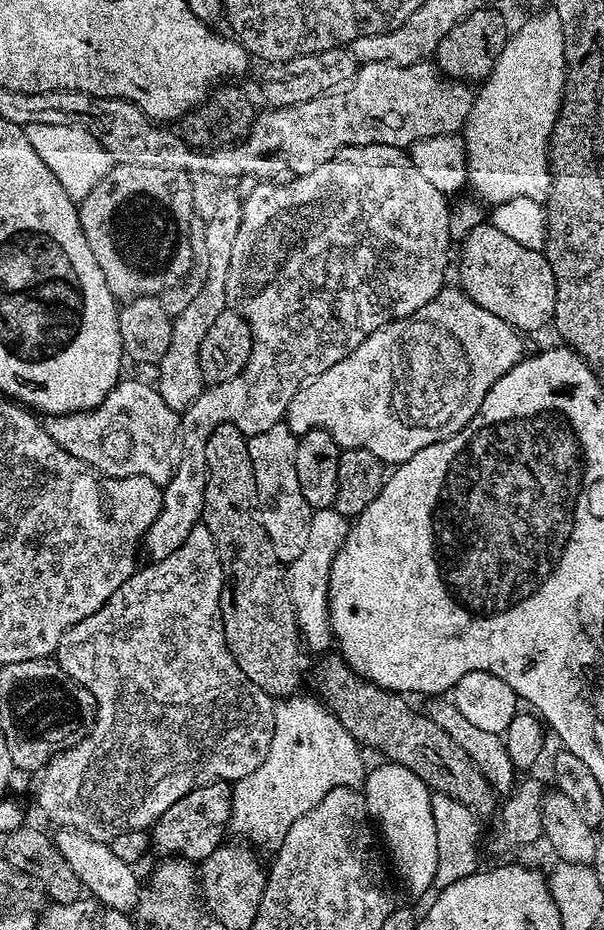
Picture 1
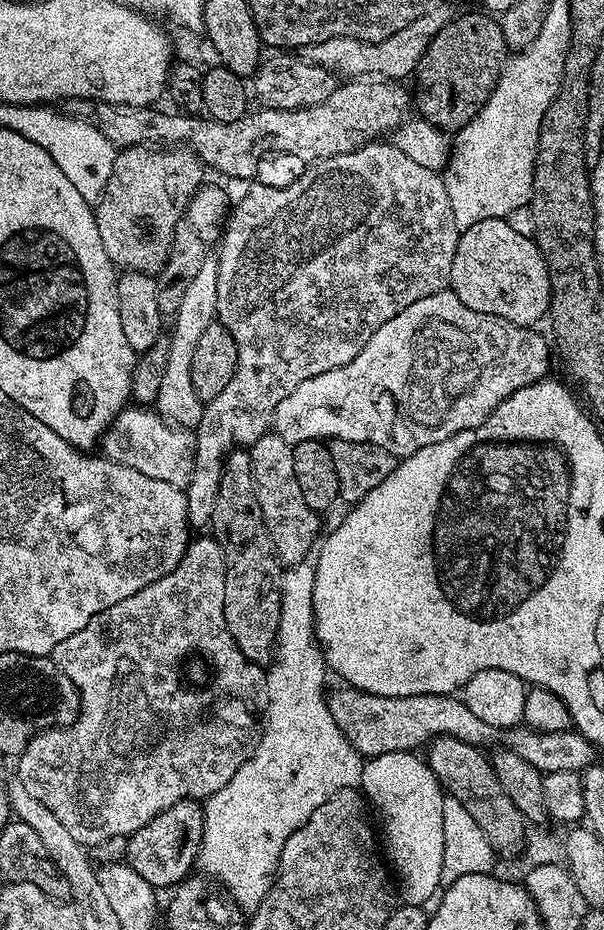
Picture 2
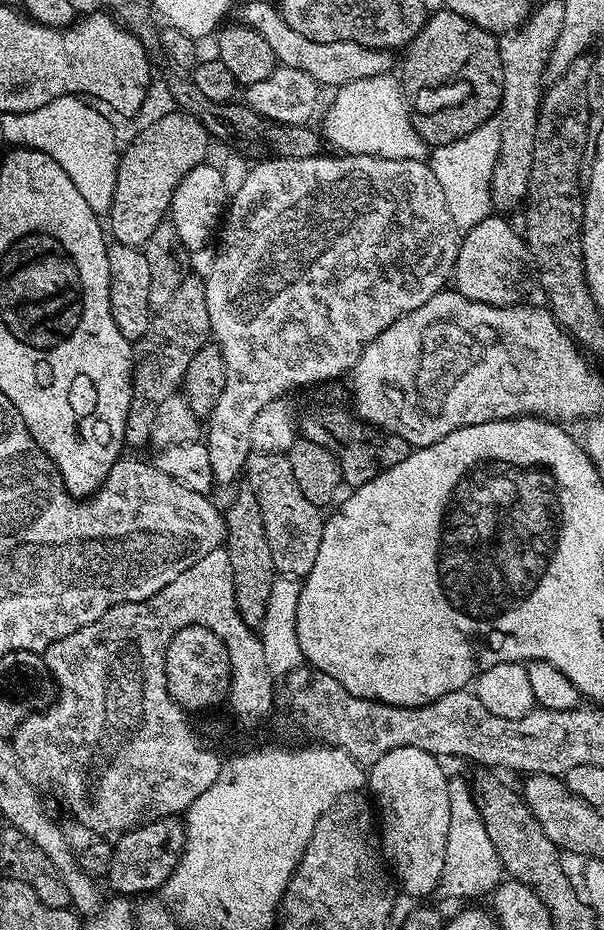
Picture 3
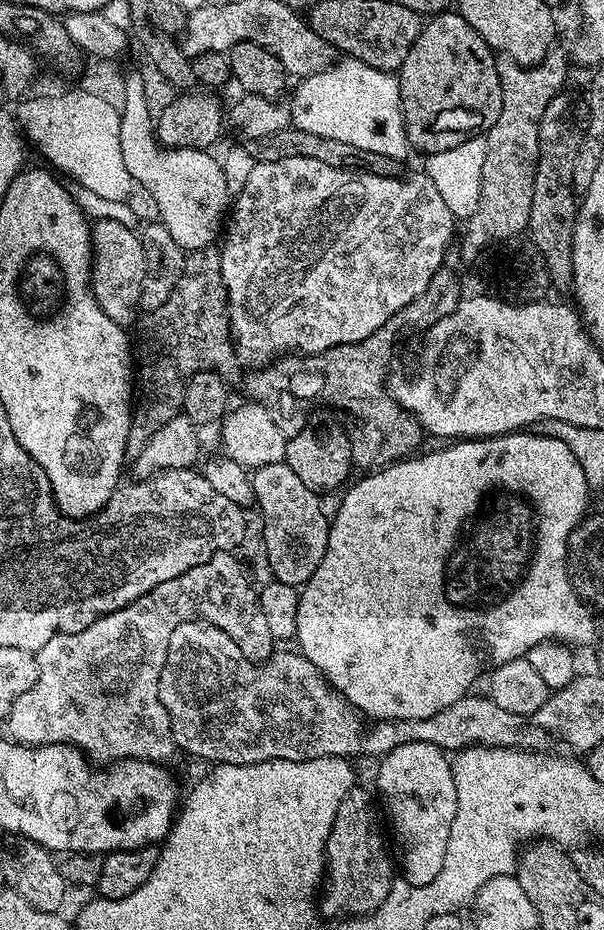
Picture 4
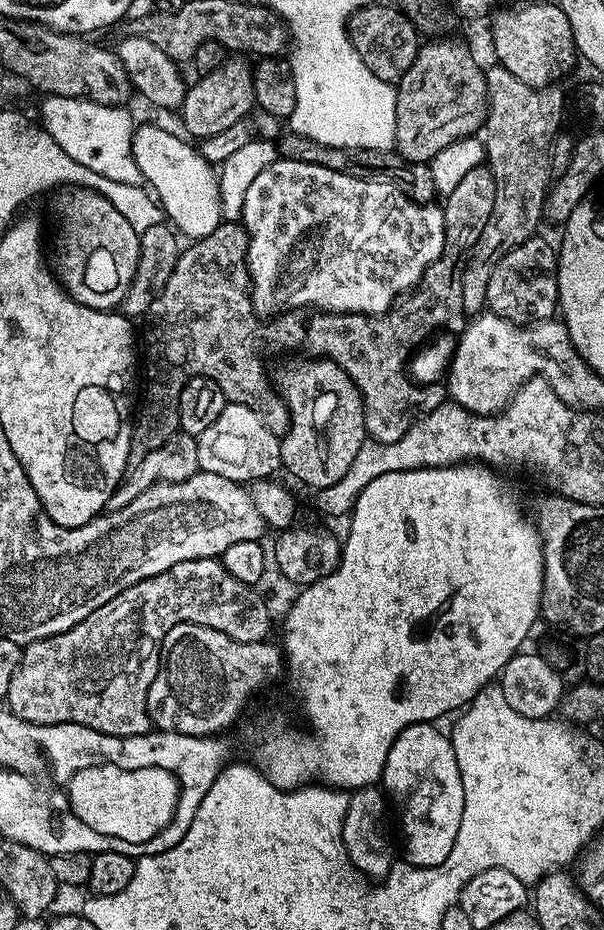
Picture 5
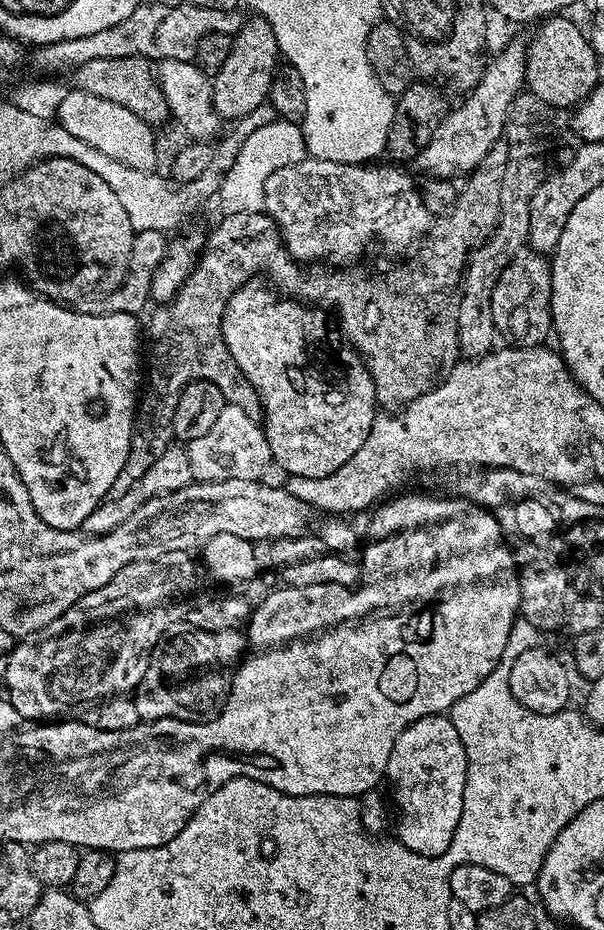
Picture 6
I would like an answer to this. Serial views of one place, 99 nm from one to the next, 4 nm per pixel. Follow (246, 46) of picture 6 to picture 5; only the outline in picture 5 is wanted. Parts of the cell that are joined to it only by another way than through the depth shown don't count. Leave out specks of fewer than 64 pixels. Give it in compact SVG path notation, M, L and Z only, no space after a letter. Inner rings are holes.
M244 58L225 59L224 65L217 72L203 73L199 77L200 81L185 91L184 102L178 109L178 115L184 123L183 131L189 137L203 138L222 134L222 130L227 130L229 126L234 126L234 122L245 119L256 108L252 85L253 65L240 59Z

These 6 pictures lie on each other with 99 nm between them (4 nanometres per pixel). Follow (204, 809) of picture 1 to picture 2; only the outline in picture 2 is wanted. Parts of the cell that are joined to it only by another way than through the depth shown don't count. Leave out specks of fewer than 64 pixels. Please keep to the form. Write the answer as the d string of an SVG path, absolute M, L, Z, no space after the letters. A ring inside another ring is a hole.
M199 800L174 802L162 814L150 818L128 837L128 855L126 862L134 874L146 878L150 886L157 890L175 889L197 867L204 833L204 805Z

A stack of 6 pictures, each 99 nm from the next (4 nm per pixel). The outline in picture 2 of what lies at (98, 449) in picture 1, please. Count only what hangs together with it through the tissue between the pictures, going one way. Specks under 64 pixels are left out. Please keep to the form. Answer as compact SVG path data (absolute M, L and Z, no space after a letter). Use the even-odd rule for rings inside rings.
M126 406L112 419L111 426L104 431L102 437L103 455L107 459L118 462L122 466L130 466L130 470L138 470L138 474L147 474L149 478L158 478L158 482L170 482L178 489L183 489L192 481L192 471L196 461L194 436L191 431L177 428L175 424L160 417L159 412L148 406Z

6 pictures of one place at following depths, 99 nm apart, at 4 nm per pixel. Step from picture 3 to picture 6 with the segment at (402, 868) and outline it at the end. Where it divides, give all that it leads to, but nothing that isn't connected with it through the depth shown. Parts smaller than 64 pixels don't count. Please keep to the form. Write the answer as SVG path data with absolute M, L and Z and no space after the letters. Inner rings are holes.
M447 715L418 718L418 722L406 726L406 730L398 734L394 750L390 750L386 780L393 784L392 800L400 811L394 836L403 847L419 856L441 856L447 850L462 818L462 794L466 790L467 769L462 738L458 730L454 730L454 722Z

